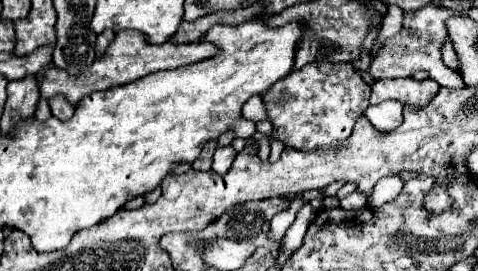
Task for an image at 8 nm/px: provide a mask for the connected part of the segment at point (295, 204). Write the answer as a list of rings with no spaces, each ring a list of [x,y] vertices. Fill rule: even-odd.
[[[295,195],[295,197],[291,199],[289,209],[277,213],[277,215],[271,219],[271,233],[269,233],[269,237],[275,239],[275,241],[279,241],[279,239],[285,235],[285,231],[291,227],[291,223],[295,221],[295,215],[297,215],[297,211],[299,211],[303,205],[305,205],[305,199],[301,199],[301,197]]]

